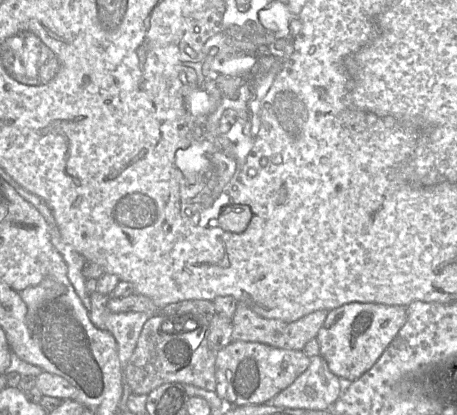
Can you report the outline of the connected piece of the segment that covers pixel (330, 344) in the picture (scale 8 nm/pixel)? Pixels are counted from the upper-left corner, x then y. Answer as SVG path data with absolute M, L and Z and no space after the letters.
M350 302L346 303L340 307L334 308L328 311L328 315L325 319L324 324L319 329L316 338L320 343L320 355L327 361L329 369L344 382L352 382L362 376L366 371L368 371L378 360L387 346L396 337L399 330L404 326L407 320L407 307L401 305L387 305L382 303L364 303L364 302Z

